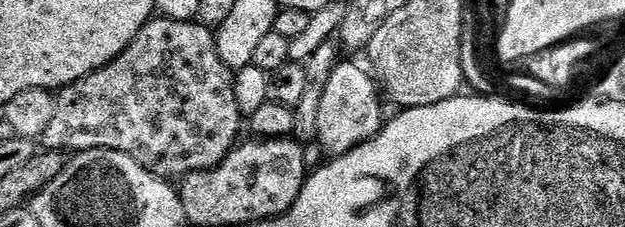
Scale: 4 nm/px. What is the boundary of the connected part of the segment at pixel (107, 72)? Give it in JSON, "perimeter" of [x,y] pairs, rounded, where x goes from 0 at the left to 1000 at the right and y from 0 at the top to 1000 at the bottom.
{"perimeter":[[[245,75],[181,273],[114,361],[88,419],[86,511],[74,559],[67,626],[99,626],[93,634],[93,670],[202,670],[202,687],[221,705],[227,740],[264,793],[291,793],[299,767],[342,740],[386,604],[387,458],[376,414],[374,308],[357,273],[346,172],[347,154],[318,88]]]}

